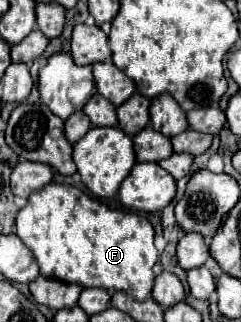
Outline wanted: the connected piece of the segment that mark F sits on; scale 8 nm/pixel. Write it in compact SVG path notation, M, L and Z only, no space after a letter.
M49 183L35 191L17 215L17 237L35 255L41 275L81 287L115 289L143 301L153 289L157 249L149 219L123 209L111 209L99 199L65 183Z

